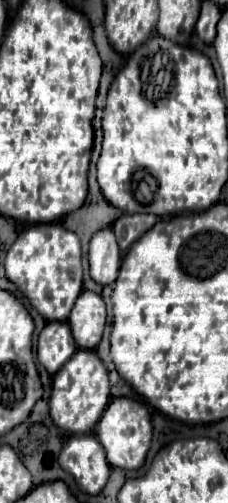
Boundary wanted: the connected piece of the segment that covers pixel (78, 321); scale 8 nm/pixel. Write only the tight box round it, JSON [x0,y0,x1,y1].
[68,291,106,349]

